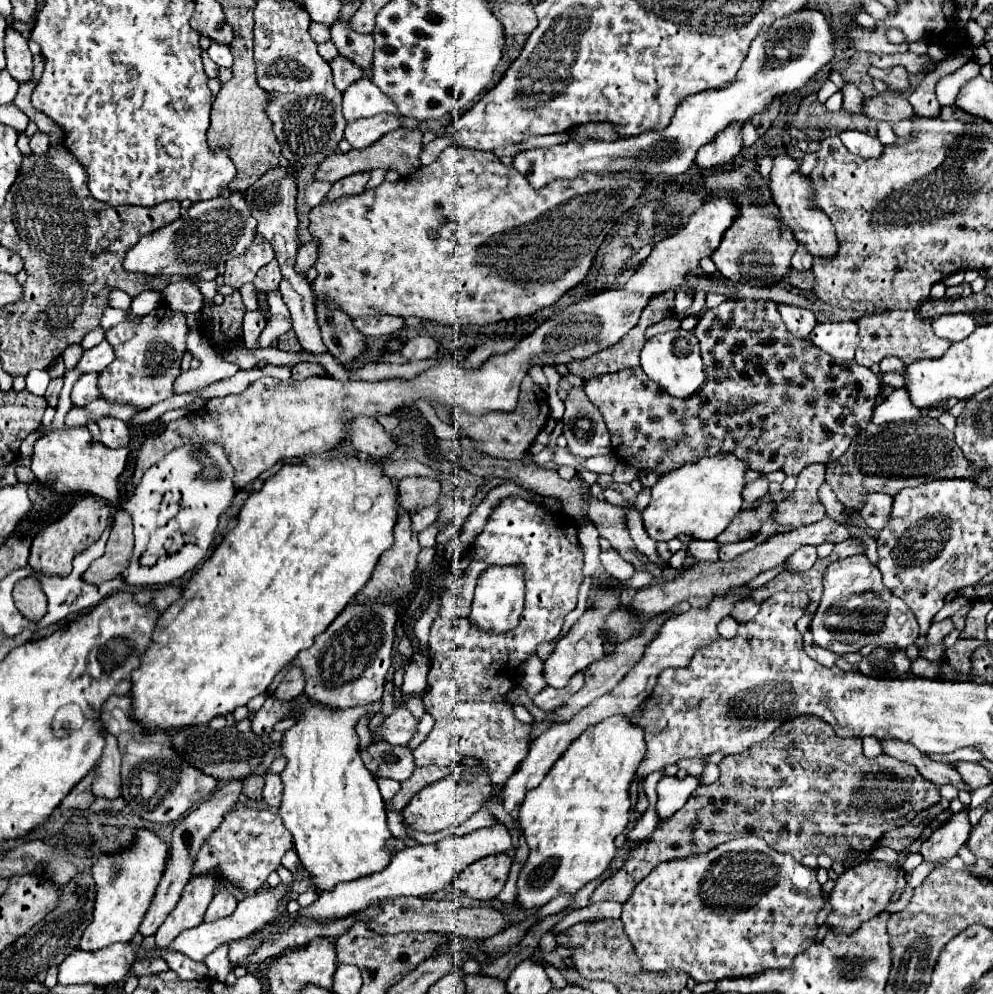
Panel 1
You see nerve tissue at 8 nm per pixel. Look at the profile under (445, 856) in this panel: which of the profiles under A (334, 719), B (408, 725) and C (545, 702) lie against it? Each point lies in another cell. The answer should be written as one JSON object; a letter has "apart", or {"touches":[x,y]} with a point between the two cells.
{"A":{"touches":[361,877]},"B":"apart","C":"apart"}

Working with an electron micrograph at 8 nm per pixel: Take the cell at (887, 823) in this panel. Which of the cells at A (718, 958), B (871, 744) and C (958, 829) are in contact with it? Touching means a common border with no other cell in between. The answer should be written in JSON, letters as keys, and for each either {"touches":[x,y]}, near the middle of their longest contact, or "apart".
{"A":{"touches":[711,850]},"B":{"touches":[866,755]},"C":"apart"}

